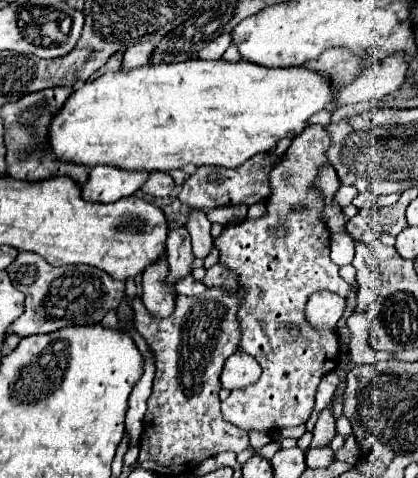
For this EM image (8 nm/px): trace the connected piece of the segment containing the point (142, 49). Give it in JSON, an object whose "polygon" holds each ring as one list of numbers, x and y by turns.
{"polygon":[[142,42,142,44,136,44,136,46,128,48,126,54,124,54,124,70,138,68,138,66,146,66,154,48,156,46,150,44,150,42]]}

